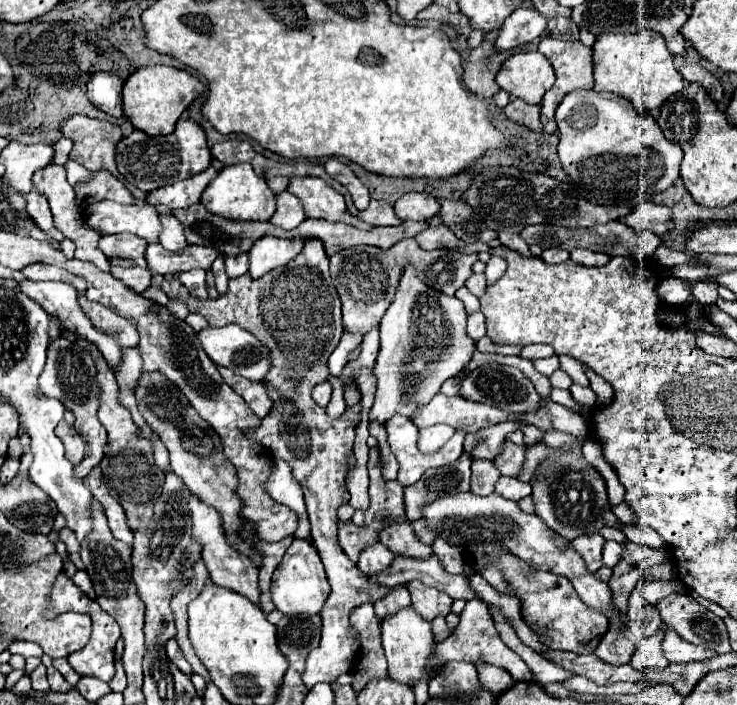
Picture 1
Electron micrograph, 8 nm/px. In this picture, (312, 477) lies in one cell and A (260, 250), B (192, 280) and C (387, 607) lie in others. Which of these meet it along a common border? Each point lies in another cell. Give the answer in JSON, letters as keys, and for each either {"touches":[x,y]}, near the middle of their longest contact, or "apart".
{"A":{"touches":[277,267]},"B":{"touches":[190,292]},"C":{"touches":[380,597]}}

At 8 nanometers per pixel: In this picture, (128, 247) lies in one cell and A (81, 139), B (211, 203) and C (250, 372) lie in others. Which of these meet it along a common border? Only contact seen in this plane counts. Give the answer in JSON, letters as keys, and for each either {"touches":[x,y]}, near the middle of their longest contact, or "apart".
{"A":"apart","B":"apart","C":"apart"}

